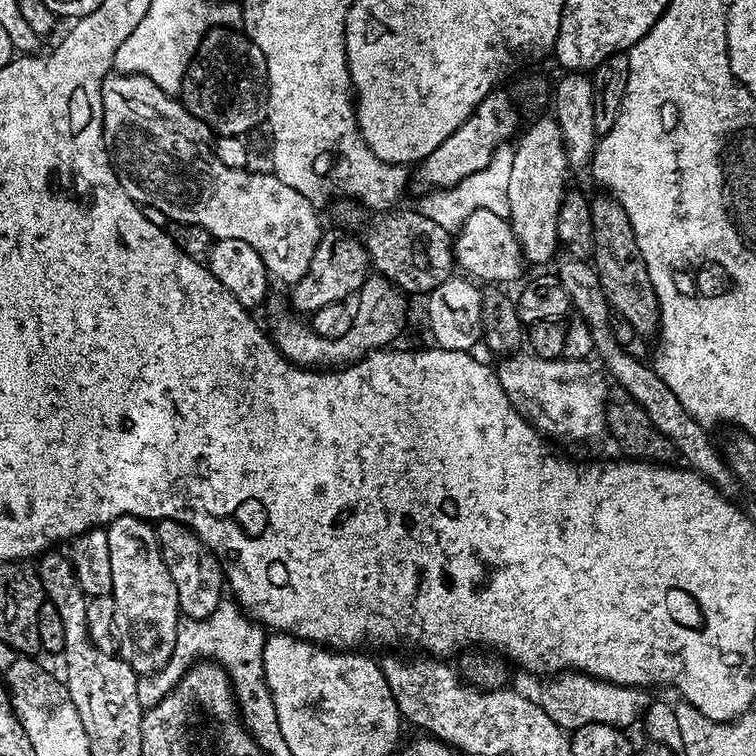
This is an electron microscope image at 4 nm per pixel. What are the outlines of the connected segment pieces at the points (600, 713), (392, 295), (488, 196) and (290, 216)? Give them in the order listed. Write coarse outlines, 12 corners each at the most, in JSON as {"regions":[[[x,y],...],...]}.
{"regions":[[[567,671],[540,688],[559,728],[639,725],[643,687]],[[372,274],[352,328],[322,338],[275,294],[266,300],[277,350],[309,370],[357,364],[408,320],[403,288]],[[513,145],[453,188],[425,191],[418,211],[459,233],[474,210],[510,210]],[[109,74],[104,145],[130,198],[250,242],[285,286],[317,205],[225,166],[149,76]]]}

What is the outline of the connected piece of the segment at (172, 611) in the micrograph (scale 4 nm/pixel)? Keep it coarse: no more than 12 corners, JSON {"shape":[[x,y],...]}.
{"shape":[[107,525],[117,655],[161,673],[180,621],[155,527]]}

